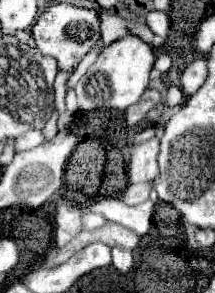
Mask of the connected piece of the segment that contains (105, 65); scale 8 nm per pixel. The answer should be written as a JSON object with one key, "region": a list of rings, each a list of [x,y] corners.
{"region":[[[125,35],[123,39],[107,45],[97,61],[87,69],[87,73],[77,83],[77,103],[81,111],[91,109],[117,109],[125,111],[135,105],[145,89],[149,87],[149,75],[155,63],[155,53],[149,43],[135,35]]]}

